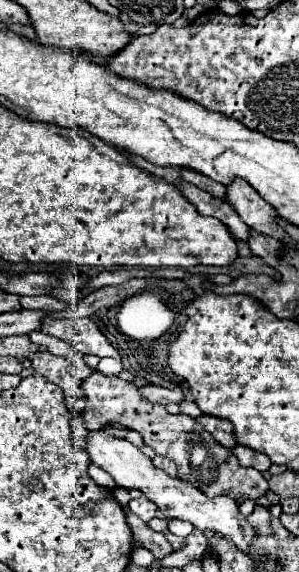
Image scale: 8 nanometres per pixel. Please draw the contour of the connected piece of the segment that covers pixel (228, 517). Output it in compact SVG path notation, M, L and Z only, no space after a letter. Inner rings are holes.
M88 430L86 434L86 452L90 454L90 460L106 470L114 482L122 488L138 488L146 494L148 500L152 500L166 518L178 518L178 520L188 520L192 522L198 530L214 530L220 532L222 536L230 538L240 550L246 550L250 546L250 540L254 536L252 526L246 522L246 518L242 516L242 526L240 526L240 510L236 500L228 498L228 496L220 496L220 498L208 498L204 496L204 492L200 492L198 488L194 488L190 482L184 482L180 478L170 478L164 470L156 468L152 464L152 460L134 444L130 444L124 438L116 438L110 436L104 430Z

